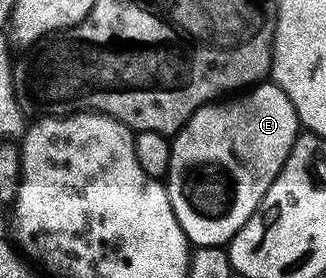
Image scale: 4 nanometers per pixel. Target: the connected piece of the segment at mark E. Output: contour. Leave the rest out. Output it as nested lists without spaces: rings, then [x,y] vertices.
[[[261,82],[235,98],[204,104],[171,137],[166,187],[189,245],[227,245],[258,210],[302,132],[292,101],[275,82]]]

